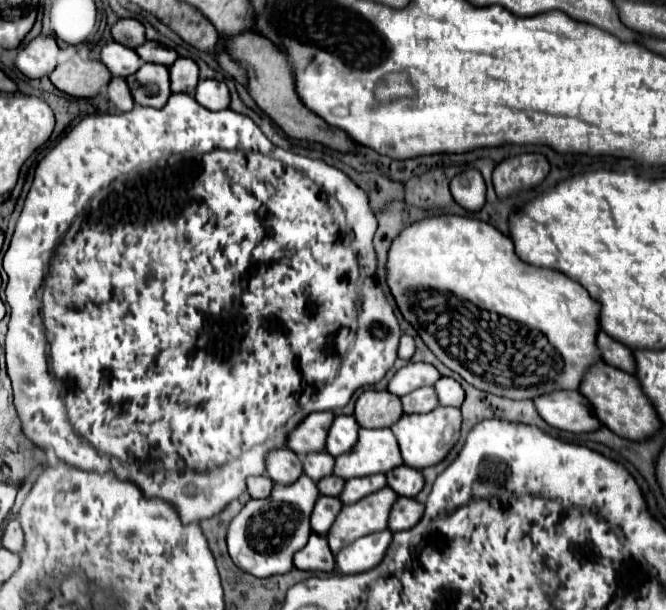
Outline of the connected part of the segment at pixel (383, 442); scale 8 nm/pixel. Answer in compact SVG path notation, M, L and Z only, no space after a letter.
M361 428L357 444L335 458L333 474L349 480L355 476L367 476L375 472L389 472L401 466L399 446L389 428Z

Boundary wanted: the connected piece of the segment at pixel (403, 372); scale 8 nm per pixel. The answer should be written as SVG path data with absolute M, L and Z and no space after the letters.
M409 362L393 374L387 390L391 390L391 394L395 396L405 396L407 392L413 392L419 386L433 386L437 378L439 372L435 366L425 362Z

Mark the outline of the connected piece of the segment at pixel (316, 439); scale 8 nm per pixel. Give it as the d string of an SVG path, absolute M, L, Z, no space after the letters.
M311 412L287 434L287 448L293 450L297 456L325 450L325 438L331 420L333 412Z

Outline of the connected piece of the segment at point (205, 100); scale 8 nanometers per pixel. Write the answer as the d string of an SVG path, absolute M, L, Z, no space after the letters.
M201 80L195 88L195 100L207 110L223 110L229 106L229 90L223 82Z

